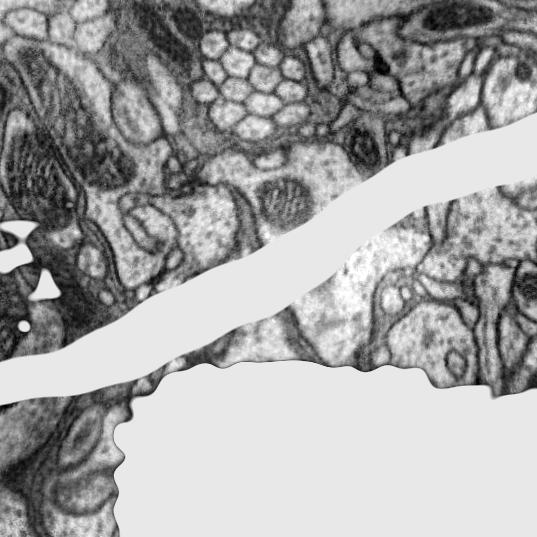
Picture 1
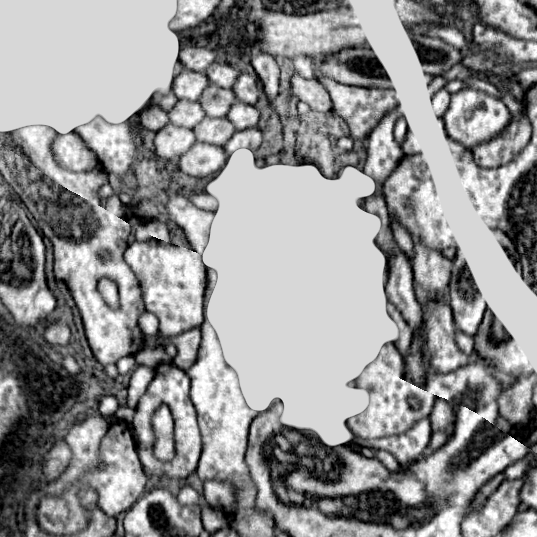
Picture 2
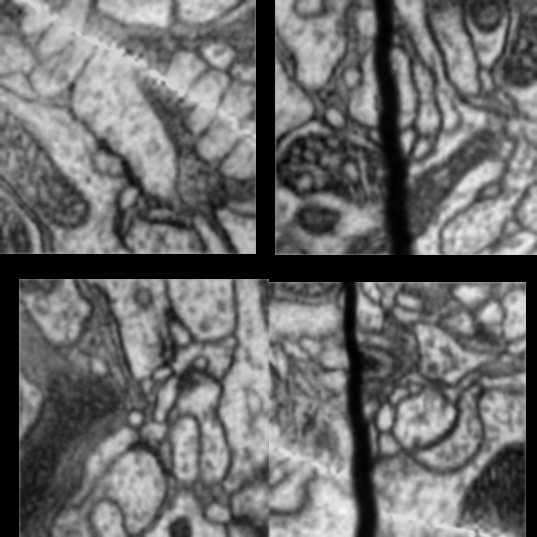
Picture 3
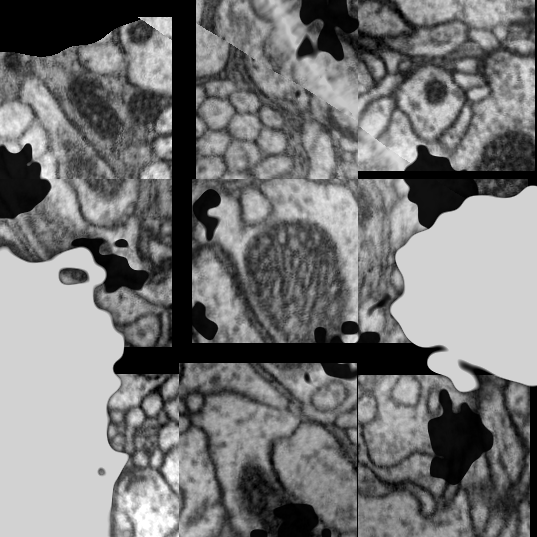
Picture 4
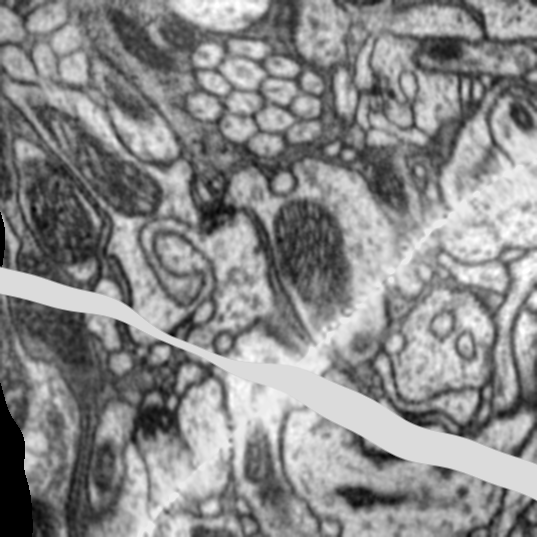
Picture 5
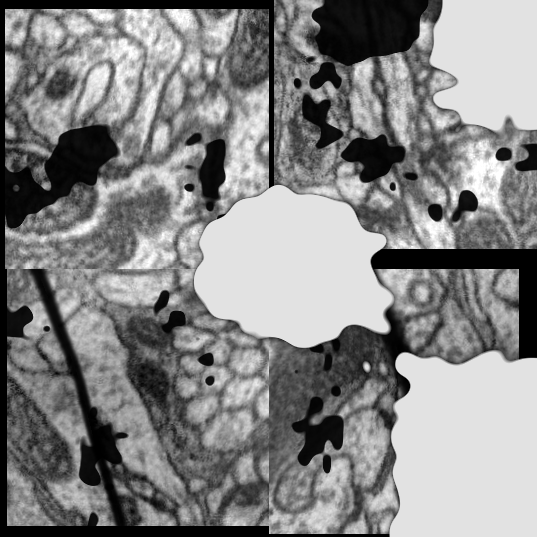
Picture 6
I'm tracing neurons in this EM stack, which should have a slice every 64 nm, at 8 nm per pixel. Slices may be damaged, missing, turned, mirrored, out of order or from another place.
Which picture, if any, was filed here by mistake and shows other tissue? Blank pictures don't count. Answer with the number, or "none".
none

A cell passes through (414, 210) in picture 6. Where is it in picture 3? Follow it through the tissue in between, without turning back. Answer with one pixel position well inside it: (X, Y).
(446, 21)

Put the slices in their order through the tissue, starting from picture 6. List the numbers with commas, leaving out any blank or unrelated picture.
6, 3, 2, 1, 5, 4

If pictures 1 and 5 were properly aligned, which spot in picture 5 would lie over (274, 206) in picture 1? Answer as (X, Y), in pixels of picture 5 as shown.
(294, 243)

